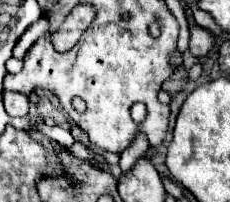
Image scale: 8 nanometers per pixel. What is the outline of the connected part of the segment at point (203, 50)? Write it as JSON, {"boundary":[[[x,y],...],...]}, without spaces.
{"boundary":[[[190,27],[190,51],[194,57],[204,57],[214,45],[214,37],[200,27]]]}

